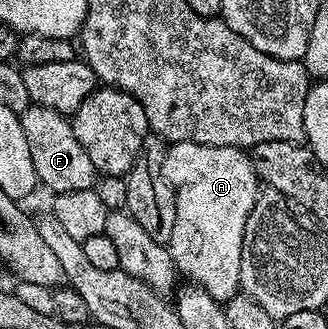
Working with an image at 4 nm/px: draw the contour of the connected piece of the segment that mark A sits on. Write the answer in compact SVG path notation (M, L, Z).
M176 142L166 147L164 176L174 189L176 224L167 249L183 279L197 284L216 301L225 304L240 287L240 256L244 224L256 204L260 183L249 153L236 146L209 146Z

